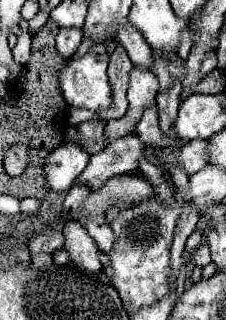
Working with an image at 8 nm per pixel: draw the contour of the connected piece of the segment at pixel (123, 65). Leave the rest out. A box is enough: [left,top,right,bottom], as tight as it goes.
[99,45,133,121]

